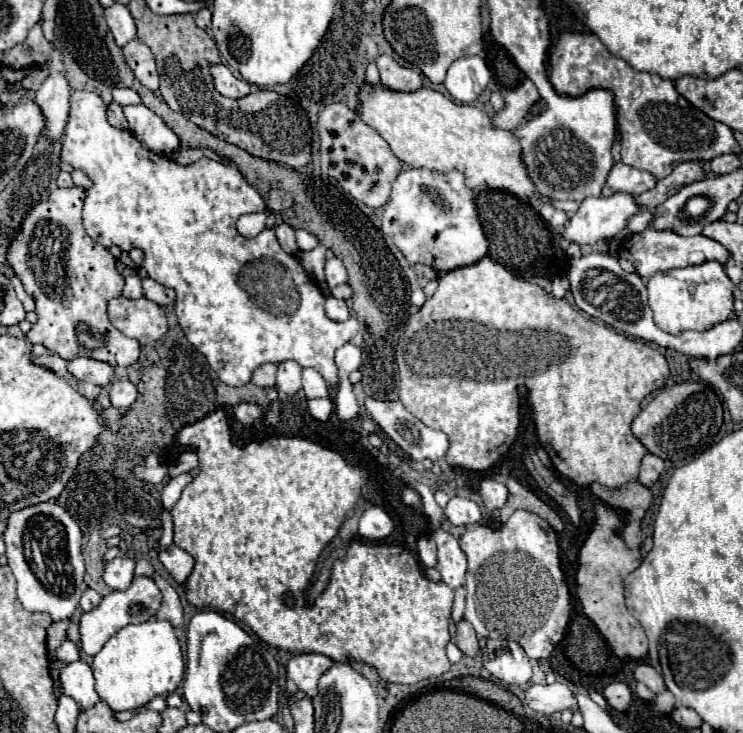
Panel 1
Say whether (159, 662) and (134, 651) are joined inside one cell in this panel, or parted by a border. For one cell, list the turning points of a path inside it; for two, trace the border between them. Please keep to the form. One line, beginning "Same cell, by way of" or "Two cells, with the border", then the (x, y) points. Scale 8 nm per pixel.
Same cell, by way of (147, 657)

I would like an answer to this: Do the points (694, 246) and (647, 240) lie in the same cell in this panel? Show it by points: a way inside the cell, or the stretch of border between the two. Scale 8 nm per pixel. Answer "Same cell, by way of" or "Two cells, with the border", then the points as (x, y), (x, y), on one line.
Same cell, by way of (683, 244)

